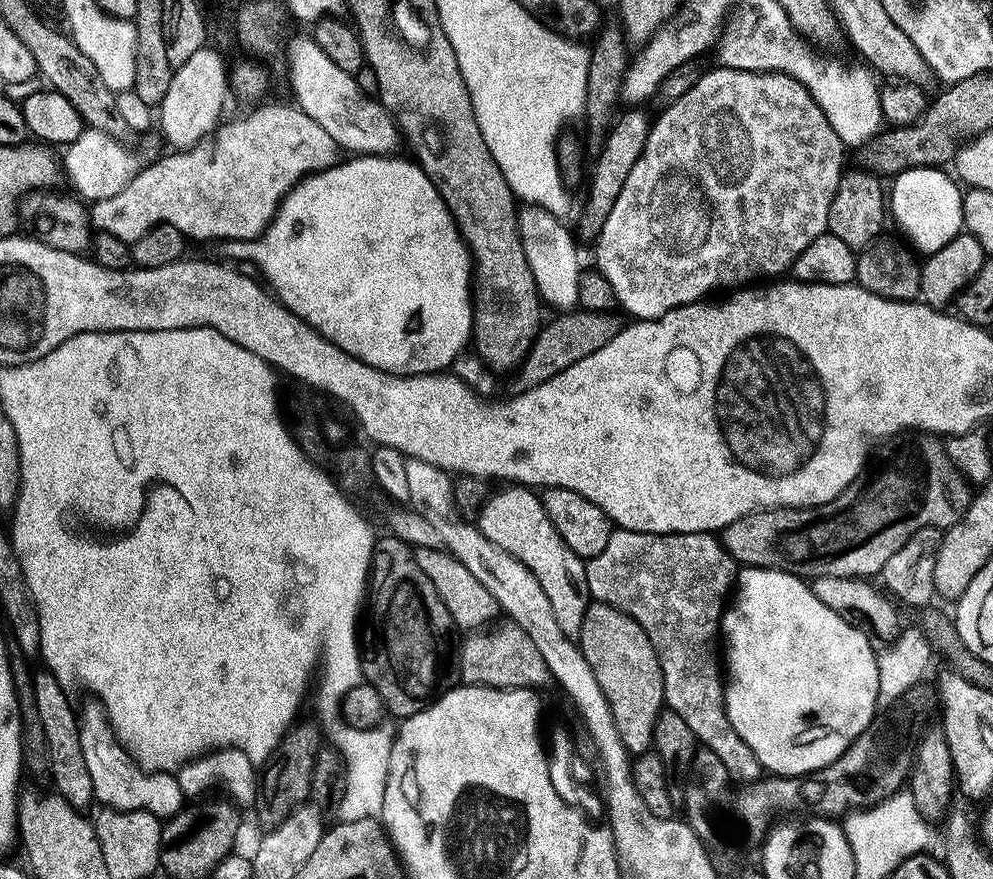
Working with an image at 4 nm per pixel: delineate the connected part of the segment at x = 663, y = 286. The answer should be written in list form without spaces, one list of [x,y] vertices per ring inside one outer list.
[[[719,66],[713,68],[713,72],[705,71],[682,98],[678,98],[672,106],[661,111],[653,119],[652,129],[646,138],[646,150],[642,150],[642,158],[638,158],[634,170],[630,170],[630,178],[626,178],[626,186],[622,186],[621,201],[636,199],[636,204],[640,208],[648,204],[649,224],[637,232],[619,232],[618,229],[612,228],[611,223],[606,223],[594,241],[595,267],[612,285],[615,303],[620,308],[624,307],[632,315],[629,317],[636,320],[653,320],[678,306],[686,306],[696,300],[711,297],[715,293],[712,292],[715,288],[732,290],[749,282],[779,277],[791,269],[798,254],[802,254],[802,250],[806,250],[806,246],[810,246],[814,238],[828,231],[830,202],[834,202],[838,182],[846,168],[844,165],[846,145],[840,141],[838,134],[834,134],[826,114],[818,106],[816,99],[804,84],[798,83],[793,76],[787,76],[784,72],[747,72]]]

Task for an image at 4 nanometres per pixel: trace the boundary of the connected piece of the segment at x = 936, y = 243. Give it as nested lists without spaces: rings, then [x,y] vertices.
[[[939,167],[910,168],[891,181],[893,184],[890,184],[890,192],[896,195],[896,207],[890,210],[891,215],[900,223],[900,228],[909,241],[920,240],[920,244],[915,247],[917,253],[942,250],[942,246],[960,235],[964,228],[962,188],[946,172]]]

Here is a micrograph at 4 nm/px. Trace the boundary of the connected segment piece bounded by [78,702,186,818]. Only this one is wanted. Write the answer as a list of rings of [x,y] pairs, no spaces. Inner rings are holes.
[[[91,702],[79,709],[80,737],[82,738],[82,754],[86,758],[86,767],[90,770],[90,778],[94,782],[96,800],[105,808],[118,811],[149,811],[159,818],[167,818],[178,814],[186,803],[184,791],[178,786],[175,775],[170,772],[146,772],[132,758],[131,752],[124,747],[116,731],[108,722],[108,713],[99,702]]]

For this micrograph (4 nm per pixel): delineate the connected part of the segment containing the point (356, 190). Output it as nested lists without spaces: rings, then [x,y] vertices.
[[[399,155],[361,156],[348,158],[348,161],[337,162],[331,168],[321,172],[313,172],[298,181],[284,195],[274,218],[262,235],[252,240],[250,254],[254,257],[252,264],[261,272],[259,275],[266,281],[273,296],[288,307],[302,322],[306,322],[318,334],[322,334],[334,346],[346,350],[354,358],[366,362],[383,372],[394,372],[398,376],[427,376],[445,371],[457,356],[469,347],[472,335],[472,258],[468,248],[460,237],[458,226],[446,206],[446,202],[438,194],[434,182],[430,182],[420,165],[411,159],[399,160]]]

